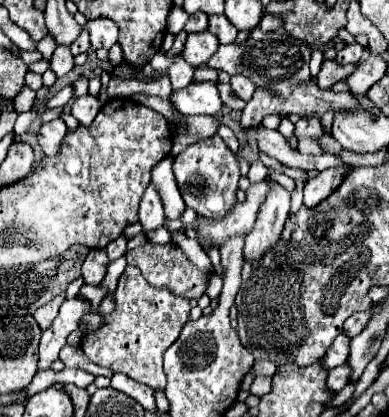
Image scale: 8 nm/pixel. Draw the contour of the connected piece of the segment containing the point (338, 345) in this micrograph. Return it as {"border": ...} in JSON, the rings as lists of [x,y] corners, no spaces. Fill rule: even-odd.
{"border":[[[343,332],[335,338],[335,342],[331,344],[331,348],[327,350],[327,354],[323,356],[325,360],[325,368],[335,368],[343,362],[347,362],[347,350],[349,350],[349,336],[343,336]]]}

